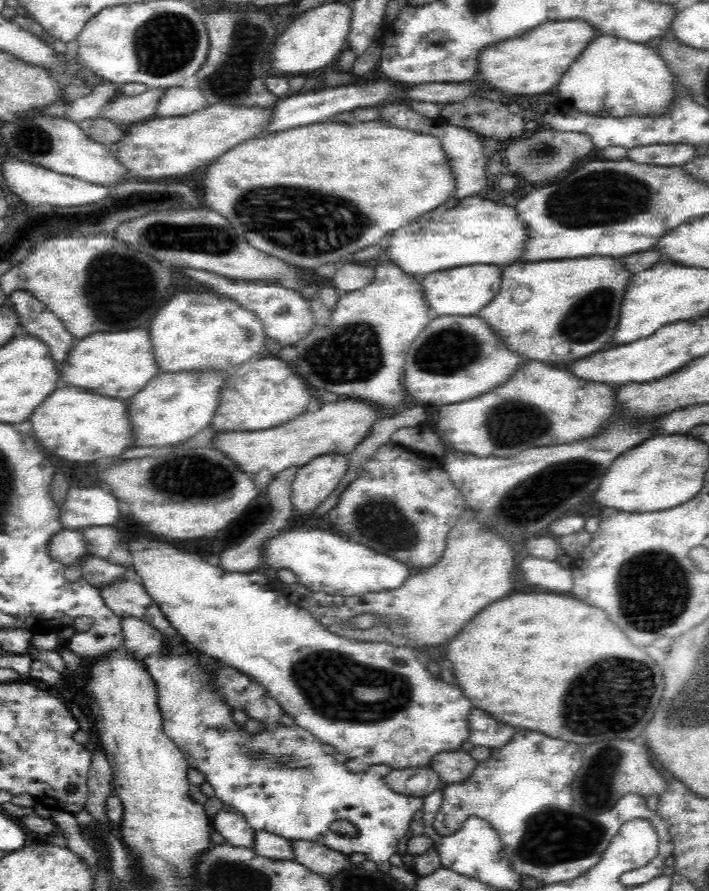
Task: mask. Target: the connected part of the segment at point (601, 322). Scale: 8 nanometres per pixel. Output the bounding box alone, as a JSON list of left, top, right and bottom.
[477,257,632,364]

